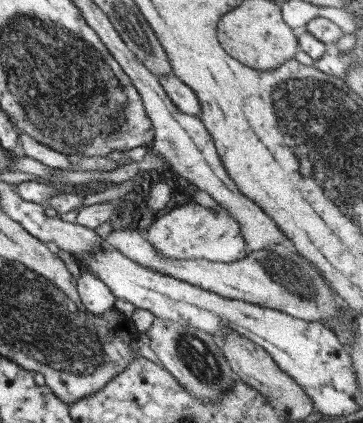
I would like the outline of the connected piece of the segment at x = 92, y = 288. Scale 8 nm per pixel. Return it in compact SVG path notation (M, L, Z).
M81 268L77 280L77 291L86 310L92 314L104 314L114 307L116 297L99 278L96 278L87 268Z

